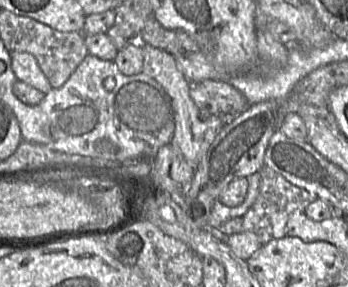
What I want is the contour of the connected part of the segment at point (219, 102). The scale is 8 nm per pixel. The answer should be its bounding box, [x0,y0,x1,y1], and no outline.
[190,80,251,119]

